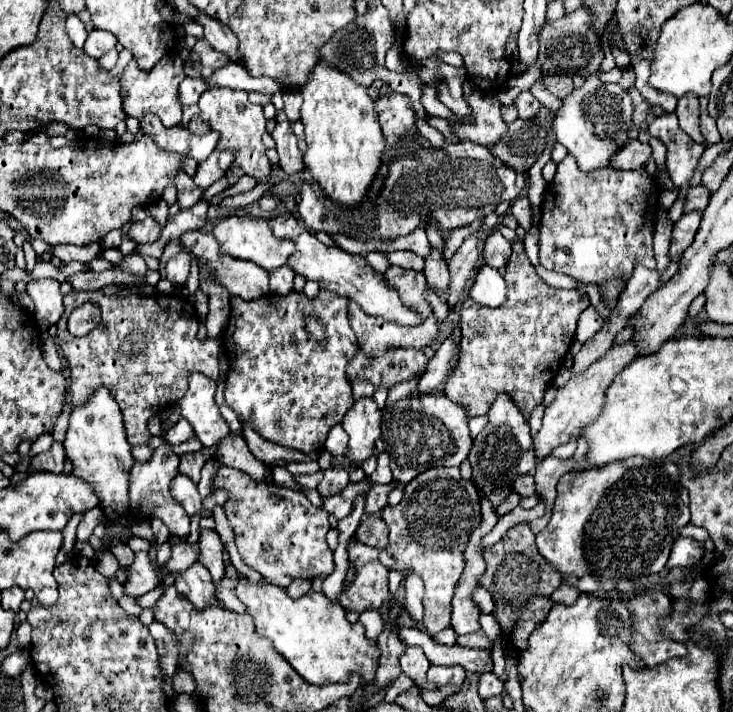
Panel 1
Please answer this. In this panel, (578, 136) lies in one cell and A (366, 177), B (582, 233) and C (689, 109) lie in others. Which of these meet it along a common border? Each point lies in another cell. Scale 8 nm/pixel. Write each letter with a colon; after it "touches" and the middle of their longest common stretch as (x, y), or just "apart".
A: apart
B: touches (582, 170)
C: apart

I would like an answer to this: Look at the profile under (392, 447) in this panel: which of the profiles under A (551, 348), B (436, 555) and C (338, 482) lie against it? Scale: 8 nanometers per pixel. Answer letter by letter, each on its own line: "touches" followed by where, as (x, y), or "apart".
A: touches (456, 402)
B: touches (431, 468)
C: apart

